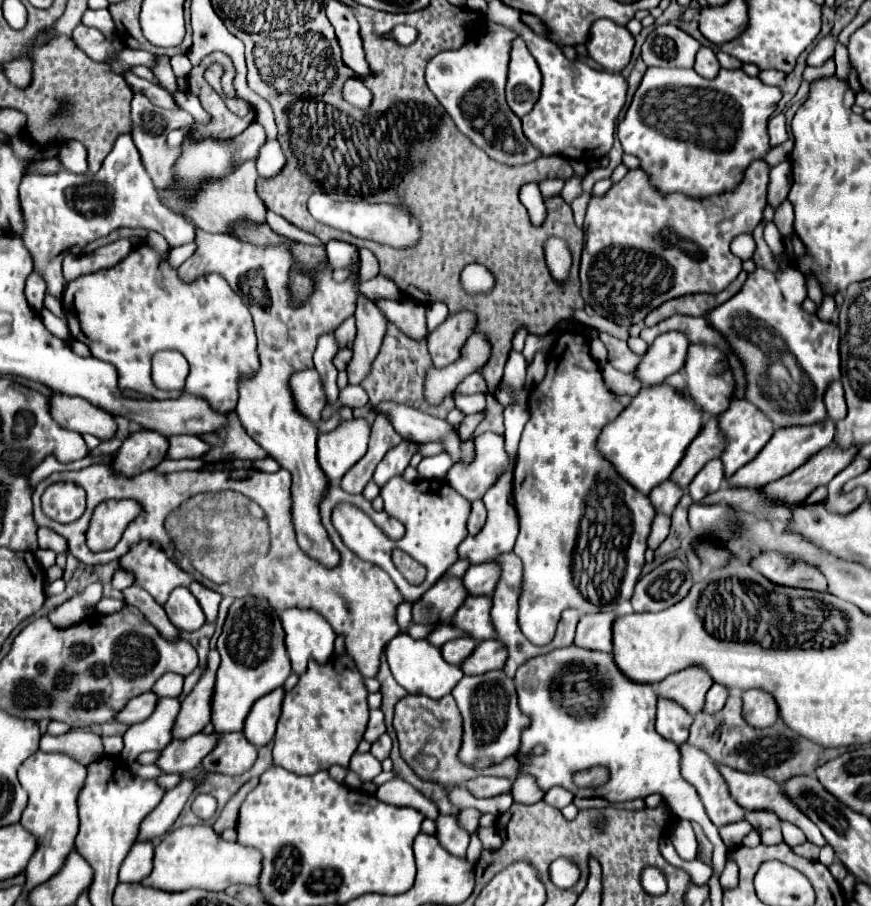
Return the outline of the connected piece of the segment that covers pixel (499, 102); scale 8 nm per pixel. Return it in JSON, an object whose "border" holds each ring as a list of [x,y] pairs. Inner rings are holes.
{"border":[[[488,22],[488,30],[482,38],[472,40],[458,50],[444,50],[436,54],[426,66],[428,88],[452,116],[460,132],[464,132],[490,158],[510,166],[526,164],[540,156],[540,152],[536,152],[536,148],[532,148],[524,138],[520,118],[516,118],[504,98],[510,42],[514,36],[516,32]]]}

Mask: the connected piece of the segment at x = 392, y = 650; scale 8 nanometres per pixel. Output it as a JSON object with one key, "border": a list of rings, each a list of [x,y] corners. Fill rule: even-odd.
{"border":[[[402,632],[400,636],[396,636],[396,638],[392,638],[388,642],[388,646],[386,646],[386,658],[388,658],[390,670],[392,670],[394,678],[396,678],[396,682],[408,694],[424,694],[424,696],[430,696],[434,700],[450,694],[452,688],[458,684],[458,680],[464,676],[458,666],[448,664],[440,656],[440,648],[428,644],[426,640],[414,640],[406,632]]]}

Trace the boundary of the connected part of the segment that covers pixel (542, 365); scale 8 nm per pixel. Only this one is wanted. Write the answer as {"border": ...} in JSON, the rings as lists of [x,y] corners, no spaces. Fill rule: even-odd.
{"border":[[[538,352],[534,356],[534,360],[528,364],[526,382],[538,382],[544,378],[544,374],[546,374],[546,356],[544,356],[544,352]]]}

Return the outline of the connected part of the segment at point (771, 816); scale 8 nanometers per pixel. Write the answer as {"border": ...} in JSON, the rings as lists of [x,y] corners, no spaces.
{"border":[[[752,810],[752,812],[746,814],[746,820],[750,824],[754,824],[758,830],[778,826],[778,816],[774,812],[770,812],[770,810]]]}

